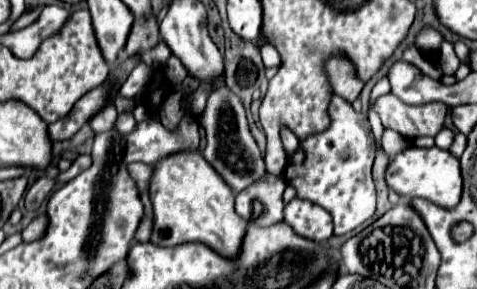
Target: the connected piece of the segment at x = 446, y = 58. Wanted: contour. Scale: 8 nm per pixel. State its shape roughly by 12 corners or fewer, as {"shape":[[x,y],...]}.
{"shape":[[445,41],[439,51],[443,75],[453,75],[461,61],[453,43]]}

